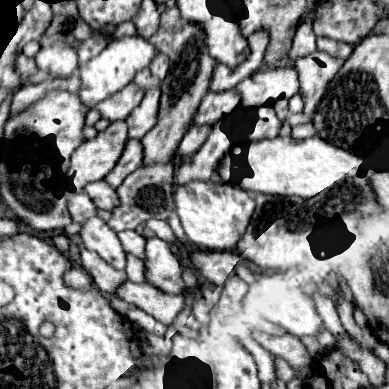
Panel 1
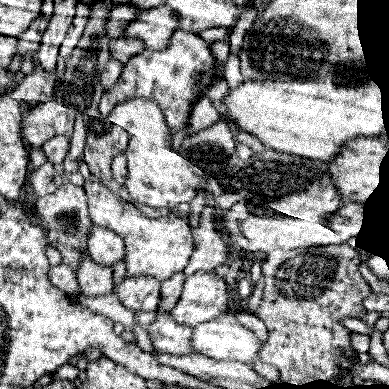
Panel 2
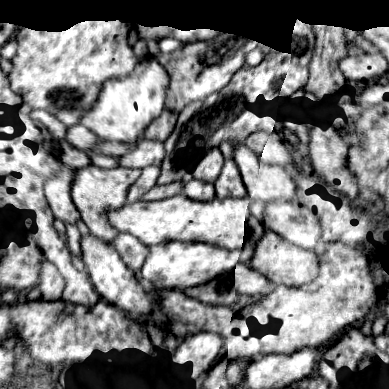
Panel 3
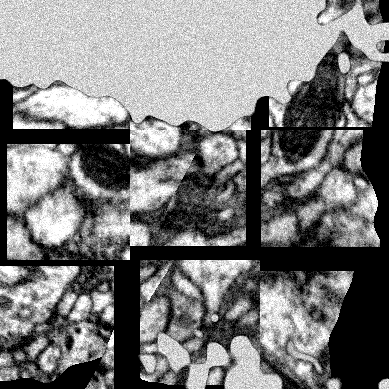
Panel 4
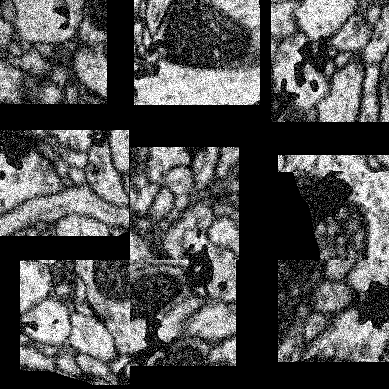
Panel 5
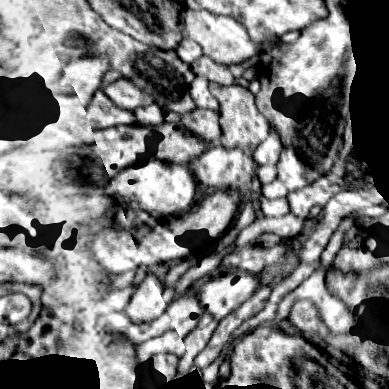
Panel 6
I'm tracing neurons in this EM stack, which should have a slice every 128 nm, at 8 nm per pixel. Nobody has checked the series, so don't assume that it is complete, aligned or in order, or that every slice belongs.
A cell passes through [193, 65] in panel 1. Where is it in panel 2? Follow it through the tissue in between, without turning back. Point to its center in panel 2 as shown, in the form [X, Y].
[78, 100]

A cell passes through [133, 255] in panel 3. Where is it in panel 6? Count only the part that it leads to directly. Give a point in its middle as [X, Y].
[219, 167]

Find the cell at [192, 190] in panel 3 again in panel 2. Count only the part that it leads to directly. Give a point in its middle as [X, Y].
[111, 73]

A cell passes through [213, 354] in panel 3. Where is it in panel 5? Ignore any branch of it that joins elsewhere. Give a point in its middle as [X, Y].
[27, 281]

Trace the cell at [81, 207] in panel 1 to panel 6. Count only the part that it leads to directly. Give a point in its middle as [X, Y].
[268, 152]

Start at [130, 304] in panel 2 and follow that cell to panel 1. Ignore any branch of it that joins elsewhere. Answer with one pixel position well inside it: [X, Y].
[163, 307]

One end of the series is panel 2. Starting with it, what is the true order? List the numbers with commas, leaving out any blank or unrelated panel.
2, 5, 1, 4, 6, 3

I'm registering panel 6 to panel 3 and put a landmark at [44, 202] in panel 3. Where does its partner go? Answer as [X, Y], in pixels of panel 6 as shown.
[285, 133]

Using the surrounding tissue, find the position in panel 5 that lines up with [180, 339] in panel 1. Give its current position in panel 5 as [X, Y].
[49, 185]

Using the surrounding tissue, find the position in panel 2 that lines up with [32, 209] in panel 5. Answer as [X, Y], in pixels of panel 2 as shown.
[76, 356]

